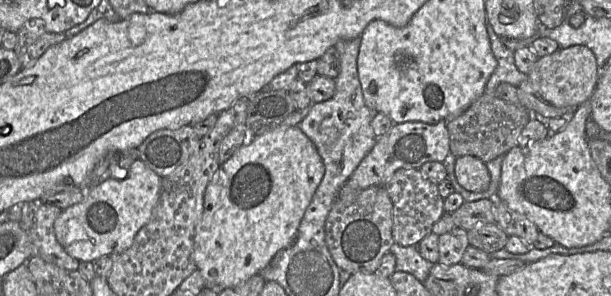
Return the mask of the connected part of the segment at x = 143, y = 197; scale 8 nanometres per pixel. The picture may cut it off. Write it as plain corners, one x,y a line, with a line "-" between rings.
136,159
125,178
109,177
96,186
85,188
86,196
82,201
62,210
54,224
58,242
71,257
82,262
126,251
139,230
149,222
161,187
162,177
141,159

